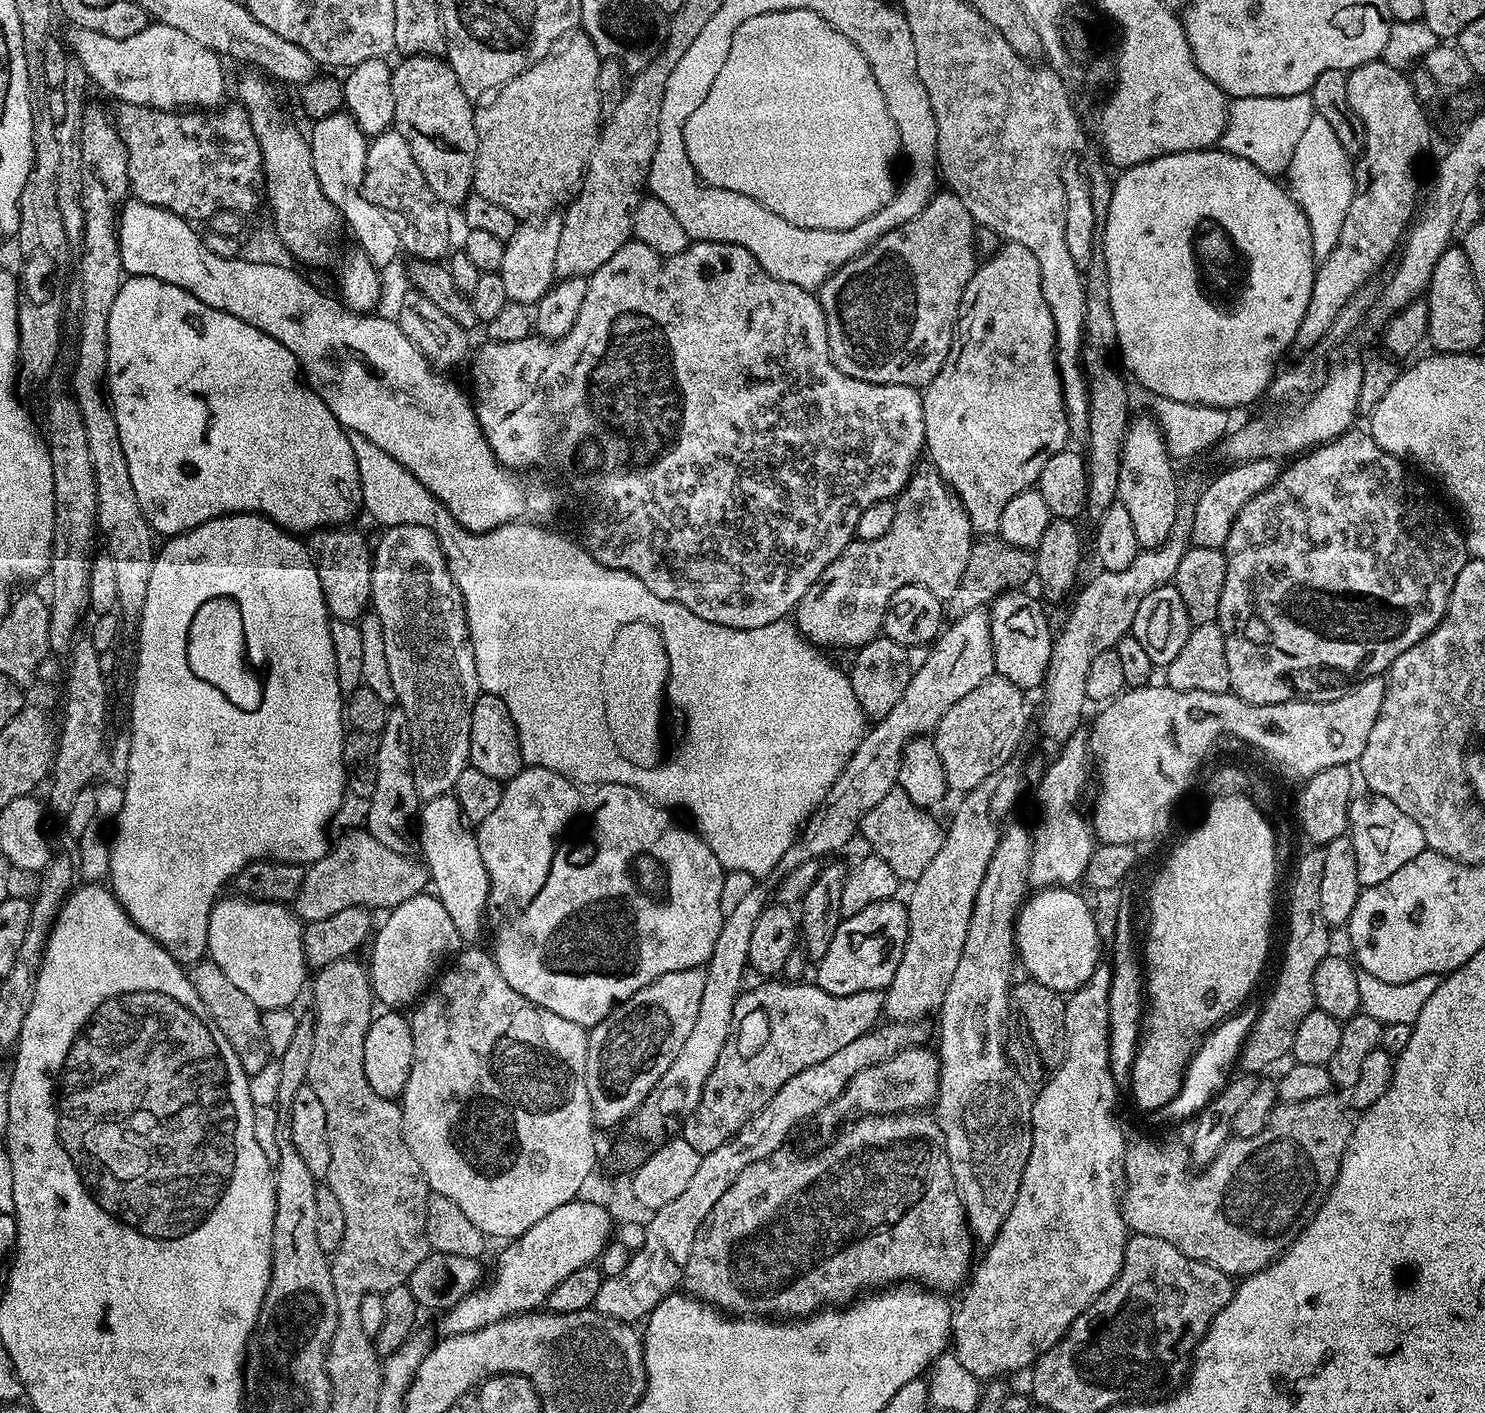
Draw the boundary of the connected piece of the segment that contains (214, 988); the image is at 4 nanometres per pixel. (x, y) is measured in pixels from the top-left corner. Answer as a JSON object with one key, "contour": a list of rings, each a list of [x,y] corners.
{"contour":[[[208,958],[191,965],[187,973],[198,998],[202,998],[202,1006],[206,1006],[206,1010],[212,1015],[214,1026],[218,1026],[218,1030],[226,1034],[226,1042],[230,1042],[230,1046],[238,1054],[240,1065],[249,1076],[258,1074],[258,1070],[262,1070],[262,1066],[270,1062],[266,1030],[262,1030],[262,1009],[242,994],[242,991],[226,978],[219,966]]]}

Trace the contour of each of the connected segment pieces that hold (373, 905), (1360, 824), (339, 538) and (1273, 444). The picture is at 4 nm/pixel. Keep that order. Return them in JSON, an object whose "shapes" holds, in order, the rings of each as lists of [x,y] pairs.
{"shapes":[[[[363,827],[352,828],[331,841],[328,853],[321,860],[307,865],[294,901],[294,912],[301,921],[311,922],[351,908],[391,910],[421,895],[429,884],[427,867],[419,859],[382,846],[382,842]]],[[[1375,794],[1357,795],[1348,807],[1348,832],[1354,842],[1354,858],[1358,858],[1358,882],[1361,889],[1386,882],[1390,874],[1402,870],[1406,862],[1418,858],[1426,850],[1424,831],[1410,814],[1402,814],[1390,798]]],[[[329,526],[307,533],[306,543],[322,582],[322,594],[333,621],[359,621],[369,611],[372,603],[372,554],[368,540],[352,526]]],[[[1353,358],[1345,364],[1336,364],[1333,368],[1331,365],[1327,369],[1322,387],[1311,393],[1301,408],[1296,408],[1293,412],[1280,412],[1276,416],[1260,416],[1257,420],[1242,425],[1236,433],[1233,431],[1223,441],[1224,452],[1232,459],[1229,461],[1247,462],[1261,460],[1263,456],[1292,458],[1319,445],[1328,444],[1353,427],[1352,419],[1358,416],[1360,407],[1358,394],[1361,388],[1362,372],[1359,359]]]]}

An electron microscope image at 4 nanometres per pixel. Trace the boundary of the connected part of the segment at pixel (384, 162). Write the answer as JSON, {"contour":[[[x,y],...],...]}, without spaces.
{"contour":[[[389,130],[371,137],[366,154],[366,166],[362,174],[362,194],[366,202],[378,206],[392,217],[398,234],[400,246],[409,257],[418,260],[440,262],[449,255],[448,212],[449,209],[426,186],[414,154],[402,134]]]}

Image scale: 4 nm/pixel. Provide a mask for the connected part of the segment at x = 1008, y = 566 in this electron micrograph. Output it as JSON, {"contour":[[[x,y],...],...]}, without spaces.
{"contour":[[[999,538],[977,539],[970,550],[970,559],[966,561],[962,582],[958,582],[958,590],[954,590],[952,597],[946,601],[947,615],[957,620],[962,618],[962,614],[970,614],[970,610],[991,605],[996,597],[1009,590],[1019,589],[1035,575],[1036,557],[1029,549],[1012,546]]]}

